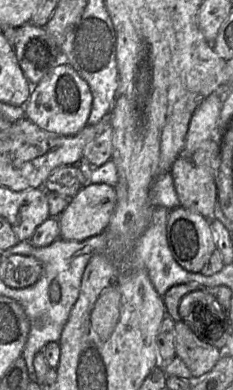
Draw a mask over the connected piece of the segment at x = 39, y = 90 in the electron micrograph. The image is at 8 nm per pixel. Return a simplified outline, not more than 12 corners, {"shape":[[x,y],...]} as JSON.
{"shape":[[61,61],[32,86],[25,117],[72,136],[87,125],[86,81]]}

